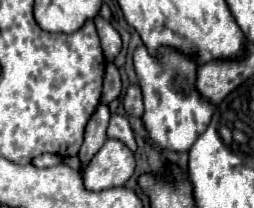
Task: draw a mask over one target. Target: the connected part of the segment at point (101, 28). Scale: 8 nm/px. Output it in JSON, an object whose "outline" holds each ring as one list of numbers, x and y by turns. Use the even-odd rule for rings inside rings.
{"outline":[[96,16,94,18,94,26,98,30,98,36,100,36,100,42,102,42,102,50,104,50,104,56,108,62,114,60,114,56,120,52,122,48,122,42,120,42,120,34,112,28,112,24,108,20,104,20,102,16]]}

